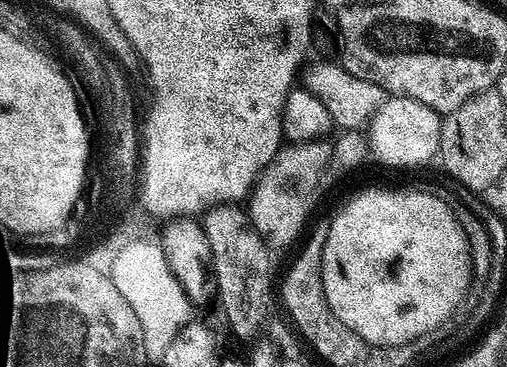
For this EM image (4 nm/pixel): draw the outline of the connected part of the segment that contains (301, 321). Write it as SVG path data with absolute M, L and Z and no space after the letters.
M330 217L321 218L312 223L304 242L302 250L290 266L283 284L283 302L287 306L292 323L301 330L300 335L312 349L320 349L322 344L313 336L315 330L321 330L321 326L331 326L335 332L351 332L345 330L341 318L331 312L330 304L327 300L325 287L322 284L321 268L322 256L325 253L326 240L330 234L332 219Z

